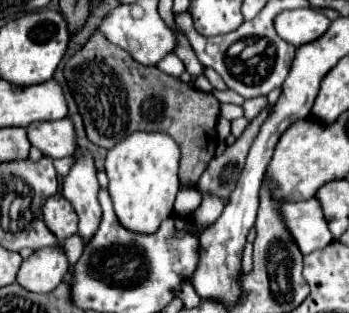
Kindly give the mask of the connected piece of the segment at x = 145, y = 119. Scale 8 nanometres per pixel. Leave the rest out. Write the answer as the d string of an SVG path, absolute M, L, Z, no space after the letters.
M96 31L86 45L66 61L64 79L82 115L88 141L110 149L134 131L170 133L182 149L180 183L196 183L214 157L218 145L214 127L220 115L220 101L212 93L182 83L178 77L134 61L102 33Z

